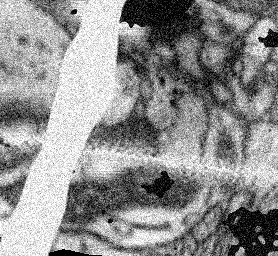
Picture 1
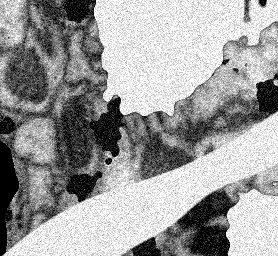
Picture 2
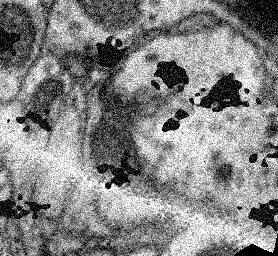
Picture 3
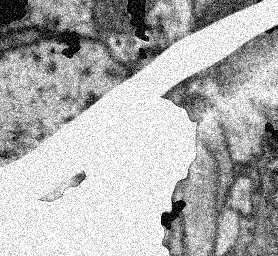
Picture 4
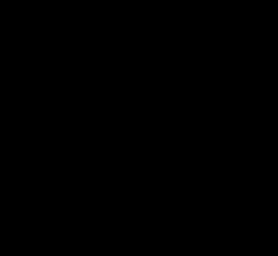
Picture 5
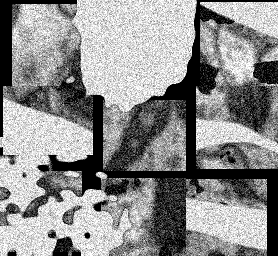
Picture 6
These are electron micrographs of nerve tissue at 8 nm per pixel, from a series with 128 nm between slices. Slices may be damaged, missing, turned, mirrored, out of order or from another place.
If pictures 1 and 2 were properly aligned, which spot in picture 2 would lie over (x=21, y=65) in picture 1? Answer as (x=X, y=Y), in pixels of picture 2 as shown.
(x=231, y=77)

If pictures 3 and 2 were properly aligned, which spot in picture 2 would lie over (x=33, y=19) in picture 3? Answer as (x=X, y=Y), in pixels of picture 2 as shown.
(x=67, y=41)

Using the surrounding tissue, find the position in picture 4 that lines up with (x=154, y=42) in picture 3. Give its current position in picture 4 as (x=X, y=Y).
(x=86, y=45)

